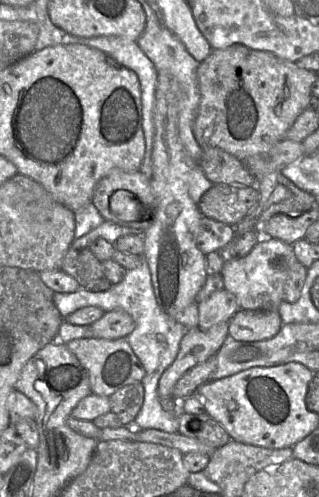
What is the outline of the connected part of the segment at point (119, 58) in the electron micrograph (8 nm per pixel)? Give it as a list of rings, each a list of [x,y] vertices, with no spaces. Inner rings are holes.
[[[98,36],[91,38],[78,37],[79,43],[83,45],[96,48],[104,52],[112,60],[118,64],[127,67],[128,69],[134,71],[139,79],[141,92],[142,92],[142,116],[143,116],[143,131],[145,137],[145,154],[140,167],[140,172],[144,173],[146,176],[151,175],[151,156],[152,156],[152,147],[153,147],[153,137],[154,137],[154,123],[153,123],[153,107],[155,103],[155,92],[157,86],[158,73],[152,63],[152,61],[145,55],[141,50],[137,41],[132,41],[123,37],[115,36]]]

